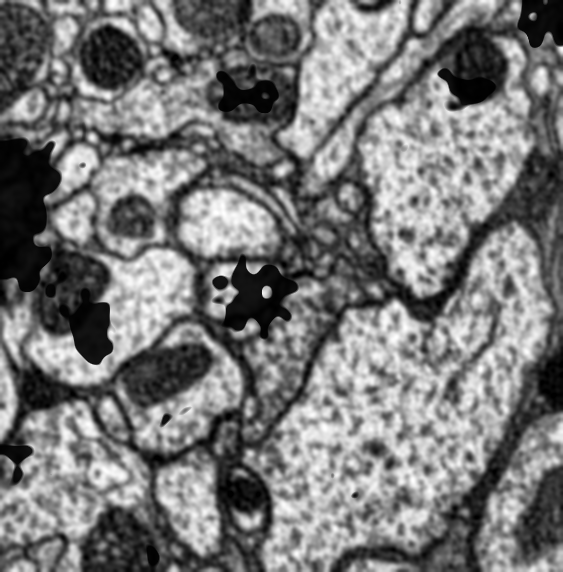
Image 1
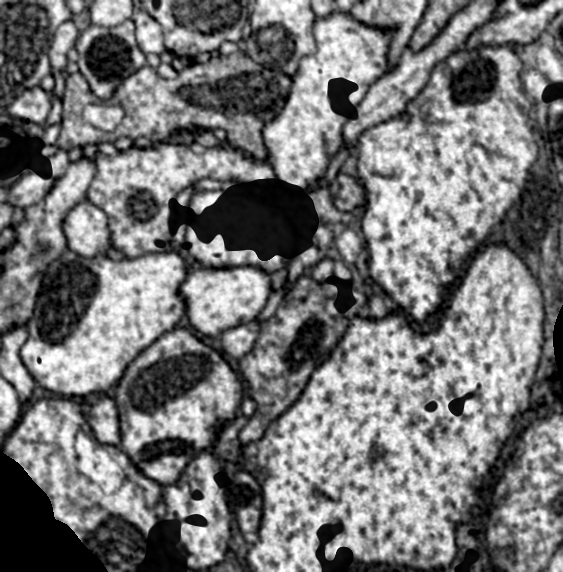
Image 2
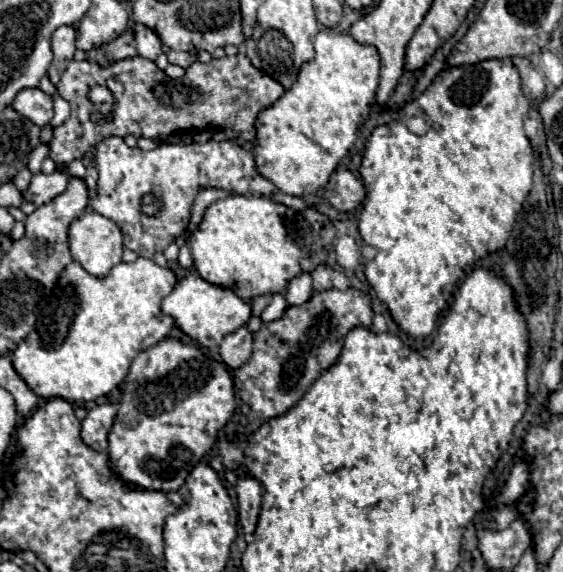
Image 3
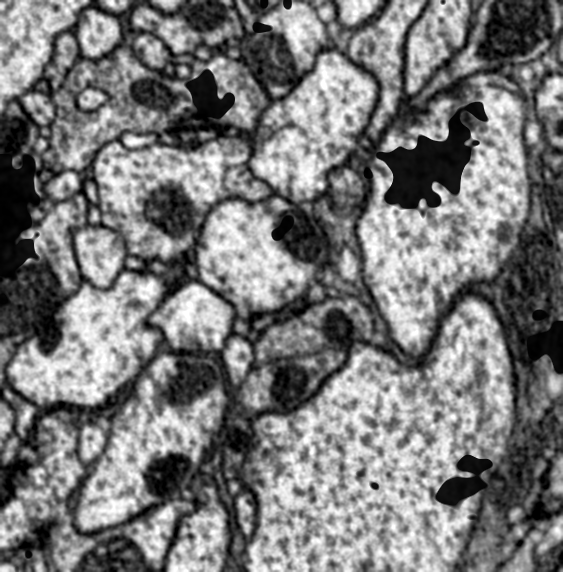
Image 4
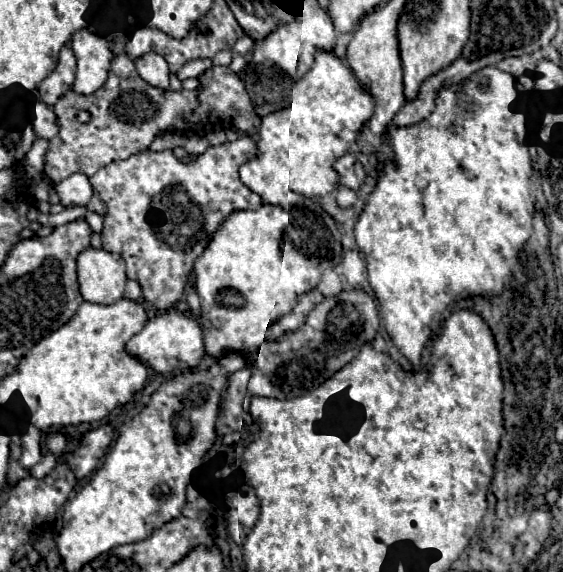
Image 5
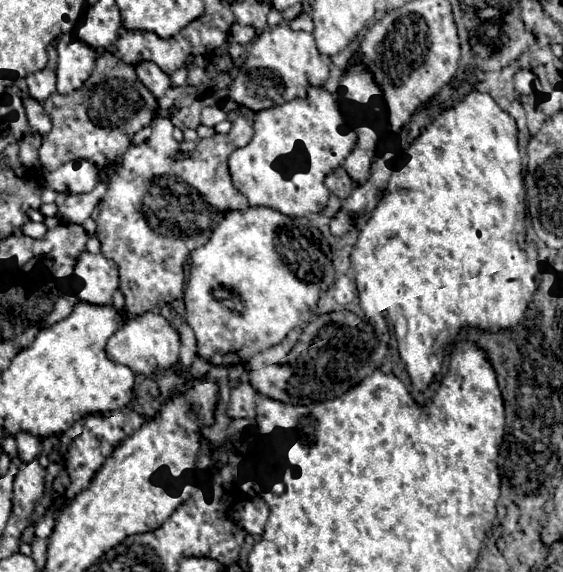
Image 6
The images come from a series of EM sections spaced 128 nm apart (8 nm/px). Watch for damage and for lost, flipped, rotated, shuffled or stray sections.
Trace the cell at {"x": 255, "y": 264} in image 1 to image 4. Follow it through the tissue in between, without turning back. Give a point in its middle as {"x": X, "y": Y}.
{"x": 195, "y": 320}

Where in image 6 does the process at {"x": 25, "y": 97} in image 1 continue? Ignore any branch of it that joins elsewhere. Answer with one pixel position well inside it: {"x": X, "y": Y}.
{"x": 40, "y": 121}

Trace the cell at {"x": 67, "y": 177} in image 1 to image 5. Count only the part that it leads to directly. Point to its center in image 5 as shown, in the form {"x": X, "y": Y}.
{"x": 41, "y": 275}

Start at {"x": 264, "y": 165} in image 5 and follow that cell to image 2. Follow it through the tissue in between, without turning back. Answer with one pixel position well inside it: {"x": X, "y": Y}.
{"x": 299, "y": 143}

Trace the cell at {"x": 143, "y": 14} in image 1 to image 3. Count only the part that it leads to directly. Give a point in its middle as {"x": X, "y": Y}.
{"x": 148, "y": 45}

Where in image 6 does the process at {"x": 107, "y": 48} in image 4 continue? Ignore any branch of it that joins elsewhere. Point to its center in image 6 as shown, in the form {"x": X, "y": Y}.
{"x": 76, "y": 60}

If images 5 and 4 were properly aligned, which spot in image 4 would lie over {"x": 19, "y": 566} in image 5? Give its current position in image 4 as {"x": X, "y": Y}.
{"x": 20, "y": 555}

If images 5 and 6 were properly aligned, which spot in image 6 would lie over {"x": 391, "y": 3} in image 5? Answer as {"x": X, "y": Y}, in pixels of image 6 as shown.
{"x": 380, "y": 18}

